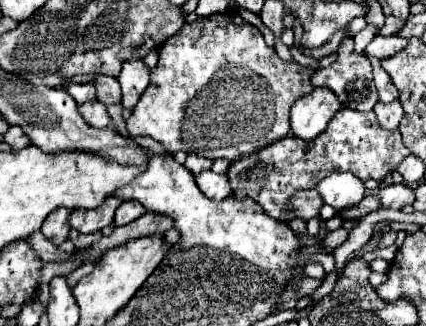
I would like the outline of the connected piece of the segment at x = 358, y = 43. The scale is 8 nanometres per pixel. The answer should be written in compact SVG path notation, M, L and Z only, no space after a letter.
M367 26L365 30L361 30L353 40L355 40L355 50L357 52L363 52L365 46L379 34L379 28L373 28L373 26Z

